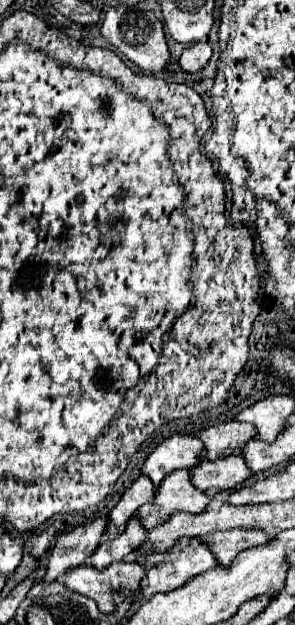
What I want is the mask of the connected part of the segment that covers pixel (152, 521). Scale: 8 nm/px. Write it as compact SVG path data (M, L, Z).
M175 470L157 488L153 500L139 506L135 512L135 518L141 520L141 526L145 530L151 530L159 526L169 514L183 510L183 512L201 512L207 508L209 498L205 492L197 490L189 482L189 470Z

